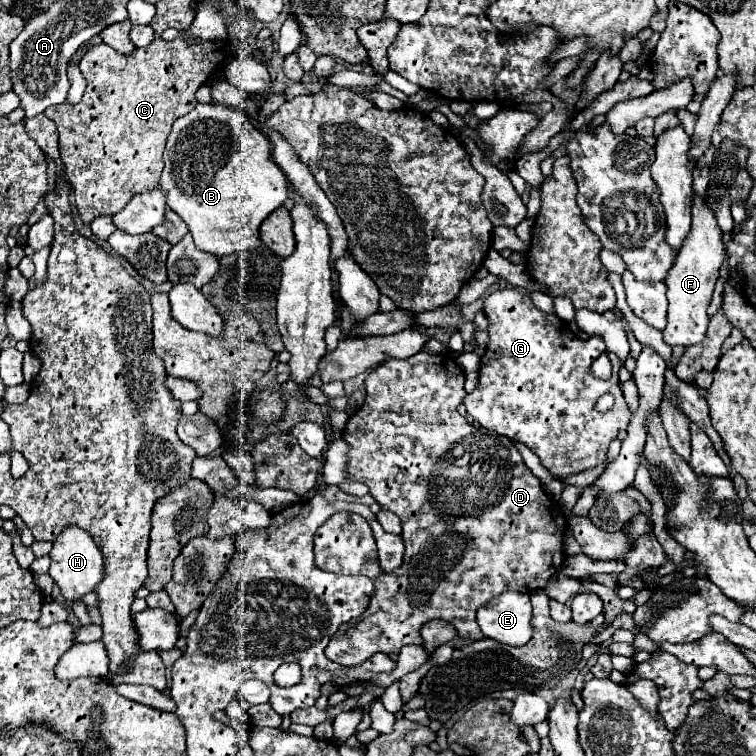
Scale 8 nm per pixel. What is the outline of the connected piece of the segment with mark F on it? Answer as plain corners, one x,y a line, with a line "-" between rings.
694,197
692,203
692,231
686,237
686,243
676,253
676,259
668,271
666,285
668,285
668,325
662,331
664,341
670,347
690,347
700,343
706,337
710,317
706,313
710,301
714,283
718,279
718,269
724,261
724,245
722,245
722,231
718,223
714,223
714,215
710,215
710,209
704,203
704,197

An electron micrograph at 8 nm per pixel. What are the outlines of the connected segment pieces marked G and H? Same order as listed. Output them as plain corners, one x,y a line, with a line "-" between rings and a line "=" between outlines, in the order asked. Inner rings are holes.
504,287
490,293
484,301
484,313
490,319
490,343
486,347
488,357
482,363
476,389
464,399
468,415
488,431
500,433
504,437
528,445
540,457
542,465
558,479
602,465
606,461
610,441
618,435
620,429
626,429
630,425
632,417
618,383
618,369
622,367
622,361
612,353
612,379
600,381
592,377
592,361
598,359
602,353
608,353
602,337
592,335
588,339
578,339
560,317
536,309
526,289
-
604,393
612,393
616,397
616,403
610,411
598,413
594,405
=
68,527
54,539
54,547
50,551
50,577
60,587
60,593
68,605
82,601
86,593
96,591
98,583
102,583
104,577
104,559
98,551
98,547
92,543
92,537
82,531
80,527

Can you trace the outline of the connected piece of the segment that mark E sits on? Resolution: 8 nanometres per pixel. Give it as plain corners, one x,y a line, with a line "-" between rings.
508,591
478,611
482,633
506,645
524,645
532,637
532,605
526,593

